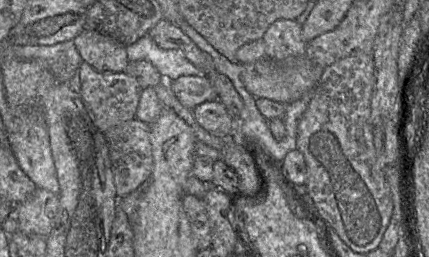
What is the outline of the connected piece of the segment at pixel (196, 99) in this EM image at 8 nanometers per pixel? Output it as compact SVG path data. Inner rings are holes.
M206 75L181 76L169 84L179 102L192 111L206 101L217 99L216 92Z

